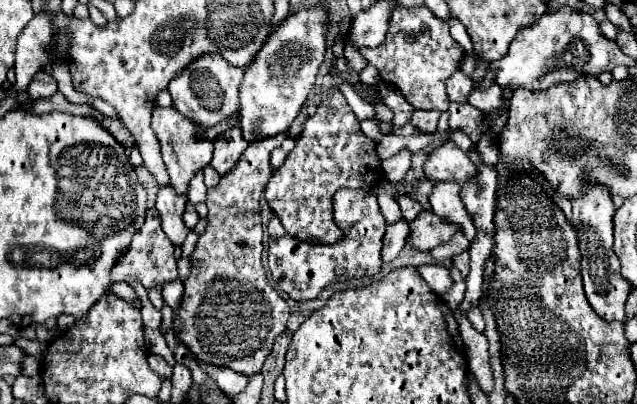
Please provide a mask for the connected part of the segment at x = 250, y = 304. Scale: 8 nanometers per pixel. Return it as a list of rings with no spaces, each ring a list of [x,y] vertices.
[[[288,131],[250,143],[220,185],[208,189],[208,227],[190,255],[192,269],[184,281],[182,303],[172,315],[172,329],[196,359],[244,375],[260,373],[274,339],[286,331],[290,317],[286,301],[268,283],[261,260],[260,199],[272,176],[271,153],[286,137]]]

